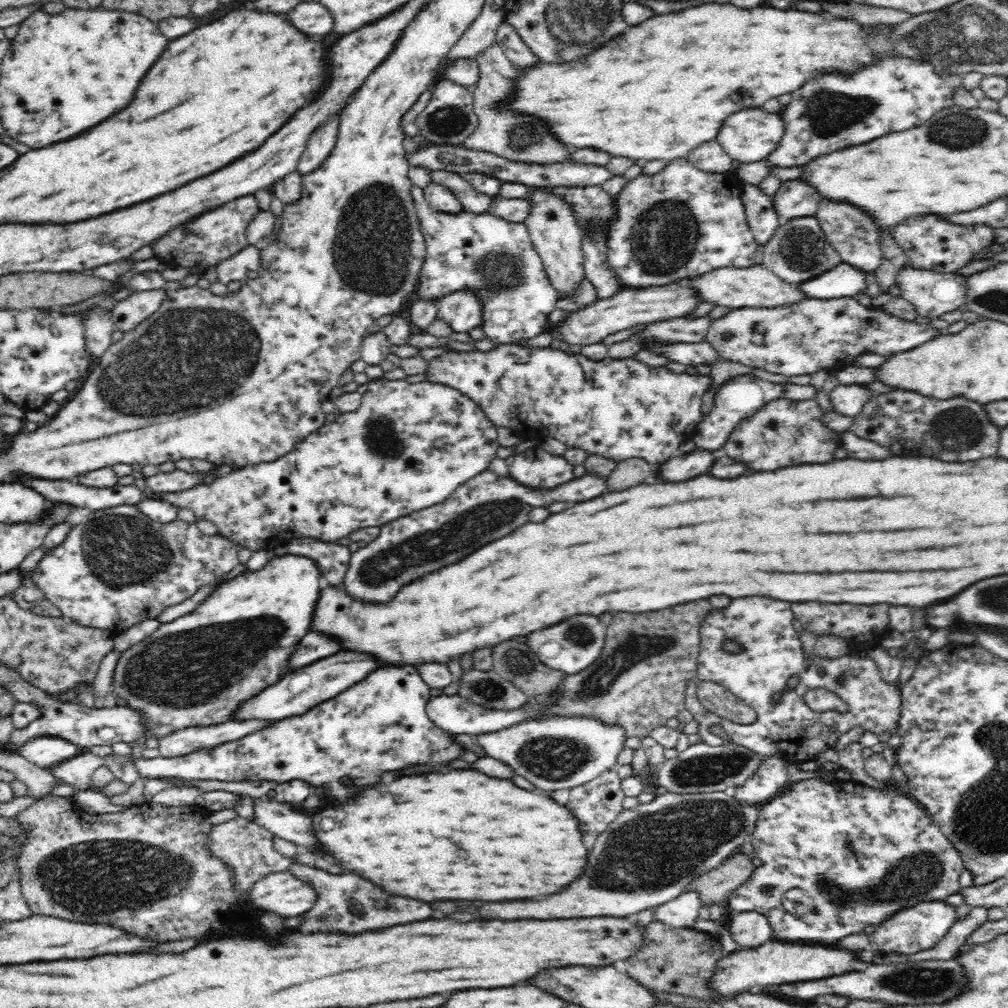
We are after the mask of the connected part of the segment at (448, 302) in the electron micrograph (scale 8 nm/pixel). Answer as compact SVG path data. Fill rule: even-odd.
M472 291L447 294L437 301L437 318L442 319L453 332L467 333L482 324L482 303Z

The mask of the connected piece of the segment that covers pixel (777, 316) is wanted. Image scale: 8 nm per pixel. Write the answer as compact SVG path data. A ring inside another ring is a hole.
M808 297L799 303L784 305L783 307L733 309L725 316L714 320L714 322L711 324L711 327L709 328L708 342L726 360L730 360L732 362L740 362L740 364L745 364L746 366L751 366L752 368L764 368L765 371L770 373L781 374L782 376L790 378L806 374L812 375L823 369L828 369L834 364L838 364L838 362L855 359L858 355L864 354L866 352L873 352L874 354L881 354L882 356L891 357L892 355L898 354L900 352L906 352L906 350L910 350L910 348L916 348L916 346L920 346L920 344L924 344L924 342L928 342L928 340L932 340L940 334L942 334L941 330L928 327L928 324L918 324L916 322L914 323L902 321L902 319L900 320L896 316L886 314L886 312L883 312L881 309L860 304L858 298L855 297L840 297L831 299L815 299ZM728 332L730 332L732 336L731 338L726 339L724 338L724 334L728 334Z

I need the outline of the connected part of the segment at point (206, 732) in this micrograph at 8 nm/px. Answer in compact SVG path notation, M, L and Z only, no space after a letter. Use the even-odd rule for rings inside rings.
M244 720L232 721L209 727L190 727L174 731L159 740L160 756L179 757L200 749L212 749L218 745L232 742L261 731L276 721L272 720Z

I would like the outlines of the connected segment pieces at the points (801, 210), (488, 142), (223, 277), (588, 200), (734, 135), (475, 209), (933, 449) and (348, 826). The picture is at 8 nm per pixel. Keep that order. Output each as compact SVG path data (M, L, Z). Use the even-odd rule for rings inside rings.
M784 180L772 196L776 212L783 221L798 217L814 217L818 210L818 194L800 180Z
M496 44L475 56L475 59L479 64L480 78L474 86L468 89L474 96L474 113L477 115L479 124L472 135L466 138L462 146L472 151L490 152L510 162L538 164L539 166L548 166L548 164L558 164L562 160L570 160L570 150L564 144L560 144L544 128L542 120L538 122L536 116L516 116L514 112L498 110L498 106L508 102L510 96L514 94L514 86L516 86L516 80L518 80L518 72L516 72L516 68L514 68L510 59L504 54L502 47ZM530 126L532 128L540 126L540 128L536 128L536 132L530 132L530 130L526 130ZM552 138L554 138L554 144L552 144Z
M250 245L248 248L244 248L234 256L217 264L218 282L227 285L235 280L245 280L247 279L246 273L248 271L259 271L262 265L261 250Z
M600 185L552 186L544 189L570 205L584 238L592 238L594 232L600 232L608 240L608 234L612 232L611 224L617 213L617 203Z
M750 108L750 110L736 112L726 120L726 124L720 128L718 142L733 160L752 164L752 162L766 161L769 154L772 154L782 141L782 136L784 136L784 122L778 114L770 114L762 108Z
M436 171L433 173L435 182L444 184L462 201L461 205L464 211L468 211L477 215L489 212L490 205L495 197L488 196L482 192L478 192L470 182L462 178L454 172Z
M904 388L869 400L855 416L851 431L860 438L892 448L898 456L930 456L944 462L996 456L1000 436L1000 430L988 422L983 404L964 397L938 400Z
M452 770L452 772L432 772L424 776L402 776L394 780L392 784L374 784L366 788L364 792L358 792L352 802L346 804L330 804L326 806L326 818L332 818L334 826L326 830L326 858L334 858L336 864L342 864L340 868L354 872L388 894L398 894L414 900L424 900L424 902L440 902L440 900L506 900L506 898L532 898L532 896L542 896L542 894L554 894L562 886L574 882L582 870L586 868L586 856L588 850L582 844L582 834L578 830L578 820L568 812L568 808L558 806L552 798L538 796L534 792L522 790L514 786L510 780L498 780L490 778L482 772L476 770Z

